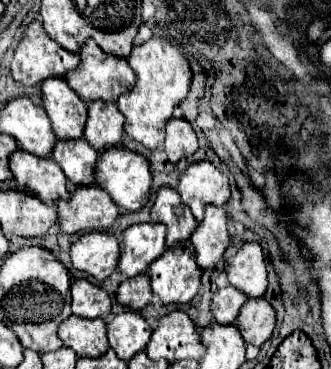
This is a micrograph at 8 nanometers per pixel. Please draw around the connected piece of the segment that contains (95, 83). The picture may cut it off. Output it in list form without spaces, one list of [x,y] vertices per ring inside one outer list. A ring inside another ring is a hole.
[[[88,40],[82,50],[80,50],[80,66],[74,72],[68,72],[68,86],[86,102],[92,100],[102,100],[102,102],[116,102],[120,94],[128,92],[134,88],[136,84],[136,74],[132,72],[128,60],[124,58],[116,58],[116,56],[108,56],[94,40]]]

